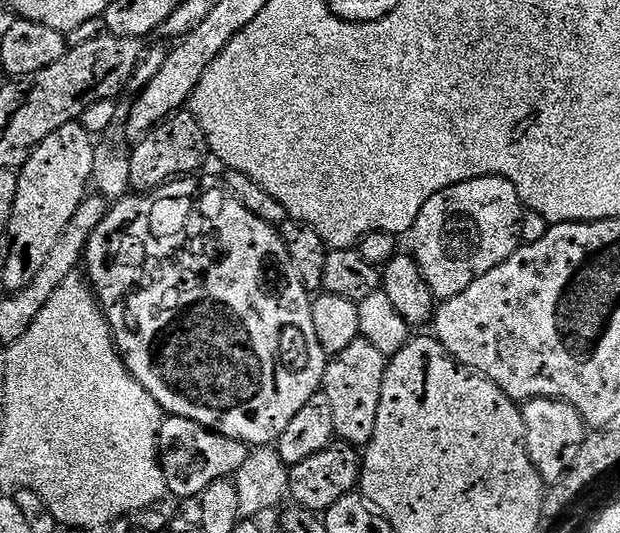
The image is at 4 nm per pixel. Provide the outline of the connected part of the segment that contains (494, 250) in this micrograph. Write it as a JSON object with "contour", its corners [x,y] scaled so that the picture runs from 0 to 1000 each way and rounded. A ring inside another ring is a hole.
{"contour":[[[765,334],[718,353],[705,360],[705,368],[694,371],[685,390],[679,390],[679,405],[669,417],[666,482],[682,507],[703,561],[719,563],[750,548],[750,540],[756,540],[763,525],[782,518],[782,510],[821,488],[821,480],[827,480],[840,460],[837,445],[844,439],[844,402],[847,403],[844,371],[819,334]]]}

